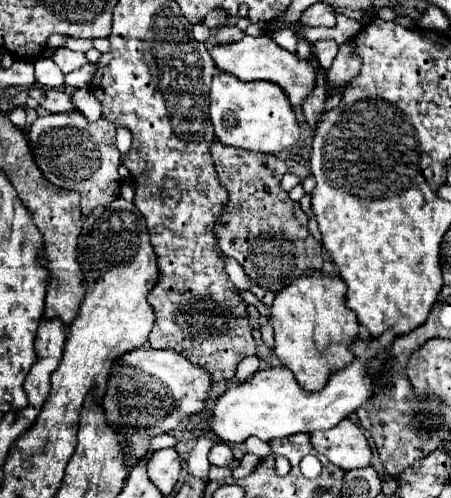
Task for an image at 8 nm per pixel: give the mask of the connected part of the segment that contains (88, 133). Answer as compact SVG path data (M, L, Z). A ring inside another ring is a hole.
M80 111L38 117L28 135L32 157L42 175L60 189L80 193L80 211L88 215L92 207L112 203L120 195L122 179L118 175L120 153L116 149L116 125L108 119L88 123Z

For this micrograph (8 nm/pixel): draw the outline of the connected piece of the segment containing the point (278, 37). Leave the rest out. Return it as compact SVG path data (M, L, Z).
M283 29L269 35L282 48L295 53L297 51L297 37L291 29Z

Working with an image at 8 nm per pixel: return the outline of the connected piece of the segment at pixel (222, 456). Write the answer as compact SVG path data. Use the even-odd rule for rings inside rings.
M216 443L208 453L208 461L216 467L228 467L234 461L234 455L226 443Z

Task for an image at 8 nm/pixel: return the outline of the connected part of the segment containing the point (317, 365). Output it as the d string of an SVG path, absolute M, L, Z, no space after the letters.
M308 273L296 279L296 283L290 283L274 299L270 323L276 339L274 353L306 391L320 391L332 373L354 361L350 345L358 339L360 325L356 313L346 307L346 285L338 275L324 277L322 273Z

